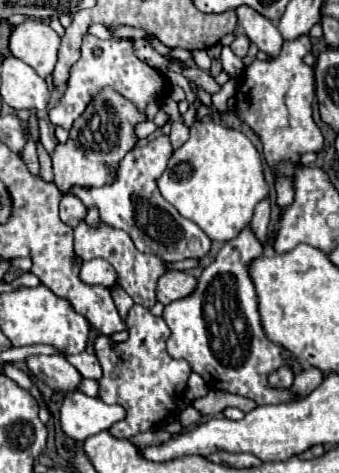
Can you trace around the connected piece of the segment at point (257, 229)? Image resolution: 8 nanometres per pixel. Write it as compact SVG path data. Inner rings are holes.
M264 199L264 201L258 203L258 207L254 211L254 217L252 217L252 223L250 223L250 229L260 243L268 235L268 223L270 223L270 201Z

